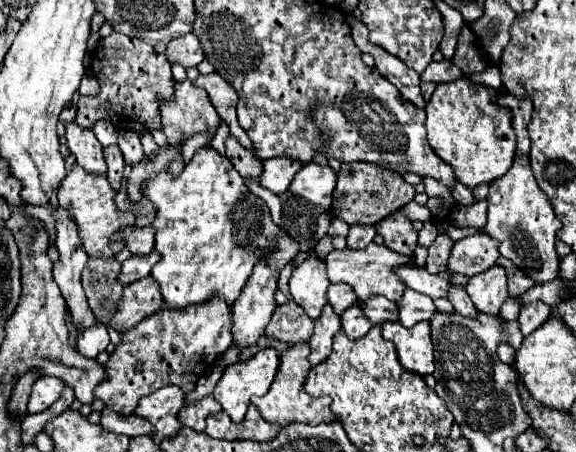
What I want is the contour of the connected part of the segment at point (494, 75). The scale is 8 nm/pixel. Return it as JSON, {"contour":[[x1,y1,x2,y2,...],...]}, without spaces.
{"contour":[[490,65,484,73,476,75,476,83,482,83,482,85,488,85,488,87,494,87,494,89,500,89,502,87,502,81,500,81,500,69,496,65]]}

